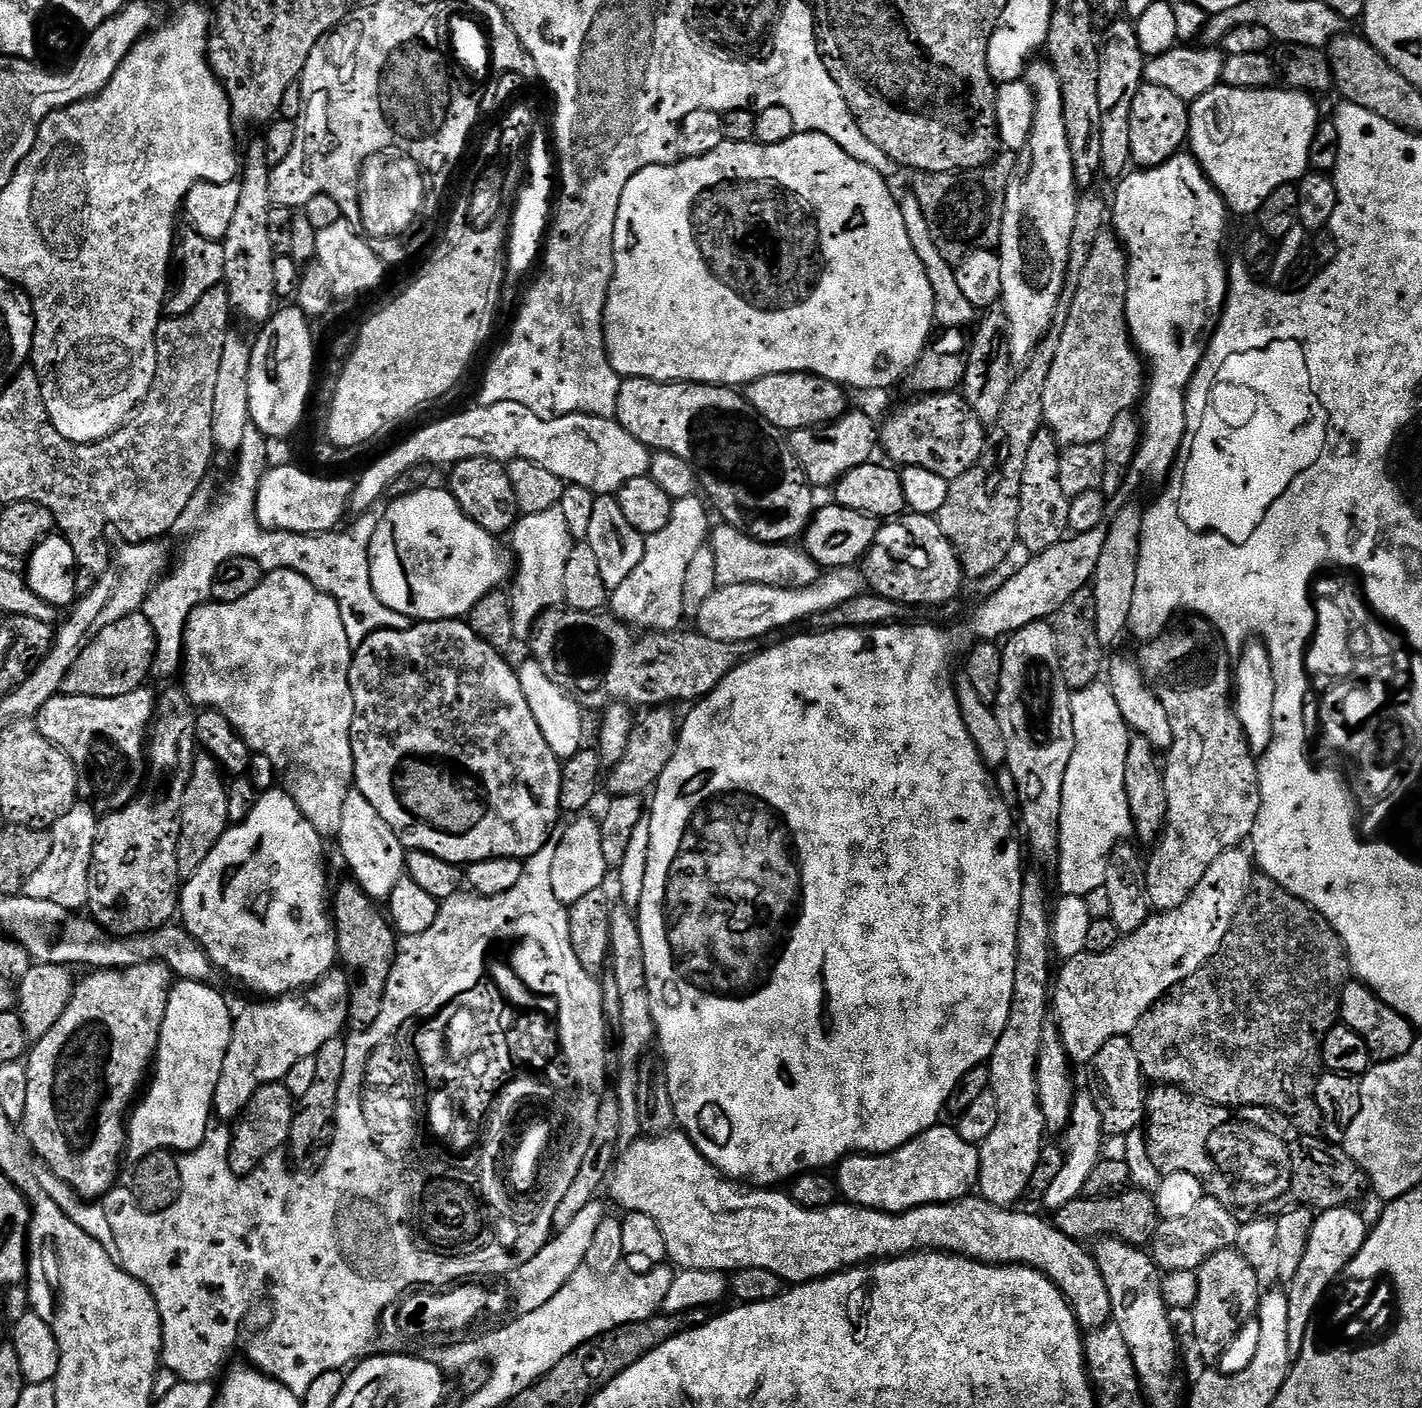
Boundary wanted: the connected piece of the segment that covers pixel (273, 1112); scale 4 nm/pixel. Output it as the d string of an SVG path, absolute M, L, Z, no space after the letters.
M283 1082L279 1084L261 1084L254 1098L250 1098L234 1127L231 1129L232 1149L228 1155L230 1170L235 1176L249 1176L266 1159L277 1155L280 1147L287 1145L292 1138L292 1123L296 1113L297 1101Z

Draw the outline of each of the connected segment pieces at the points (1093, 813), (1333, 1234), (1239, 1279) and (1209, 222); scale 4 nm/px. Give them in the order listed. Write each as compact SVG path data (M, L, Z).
M1097 682L1088 688L1072 693L1072 717L1076 745L1070 766L1066 770L1066 782L1062 786L1062 818L1060 819L1060 892L1064 894L1086 894L1104 886L1108 868L1112 863L1112 852L1116 845L1123 844L1133 835L1132 811L1126 798L1126 750L1130 729L1124 723L1114 702L1112 690L1107 683Z
M1352 1206L1325 1208L1317 1215L1314 1231L1310 1234L1310 1243L1306 1245L1306 1254L1302 1254L1302 1266L1298 1266L1298 1274L1294 1274L1287 1285L1290 1306L1288 1346L1293 1354L1299 1353L1307 1330L1313 1325L1314 1317L1324 1304L1329 1288L1338 1277L1345 1275L1348 1263L1366 1242L1370 1231L1369 1221L1364 1221L1363 1214L1354 1209Z
M1235 1247L1223 1248L1222 1251L1214 1253L1198 1269L1198 1298L1196 1305L1190 1309L1190 1316L1192 1336L1196 1339L1196 1348L1202 1359L1218 1359L1235 1342L1236 1335L1240 1332L1240 1323L1247 1316L1257 1315L1262 1295L1260 1275Z
M1191 154L1172 156L1167 162L1157 168L1129 171L1115 185L1115 188L1116 197L1111 197L1110 200L1110 224L1120 243L1124 245L1124 251L1128 253L1126 322L1128 323L1128 333L1132 336L1132 342L1136 351L1146 361L1146 387L1142 397L1142 409L1144 408L1144 414L1142 412L1142 431L1137 454L1128 472L1130 473L1128 484L1132 488L1138 487L1139 484L1157 484L1157 486L1160 486L1172 475L1172 467L1176 464L1176 457L1180 455L1180 447L1186 434L1186 402L1188 401L1186 389L1206 354L1208 344L1212 341L1212 335L1216 332L1216 327L1220 325L1220 315L1224 313L1224 303L1228 301L1228 264L1220 255L1224 252L1224 239L1228 236L1230 209L1220 196L1219 190L1208 181L1208 175L1200 168L1200 163Z

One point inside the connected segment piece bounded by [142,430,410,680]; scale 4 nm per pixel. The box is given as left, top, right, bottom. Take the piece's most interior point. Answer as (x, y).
(337, 561)

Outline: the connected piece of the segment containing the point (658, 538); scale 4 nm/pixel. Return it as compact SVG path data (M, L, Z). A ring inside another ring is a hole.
M699 495L673 503L670 523L663 530L658 530L658 534L645 539L642 562L634 566L634 574L630 574L622 586L611 589L612 615L629 626L650 632L674 632L681 627L680 620L685 619L682 582L686 582L690 558L694 558L694 553L709 543L708 512L709 505Z

